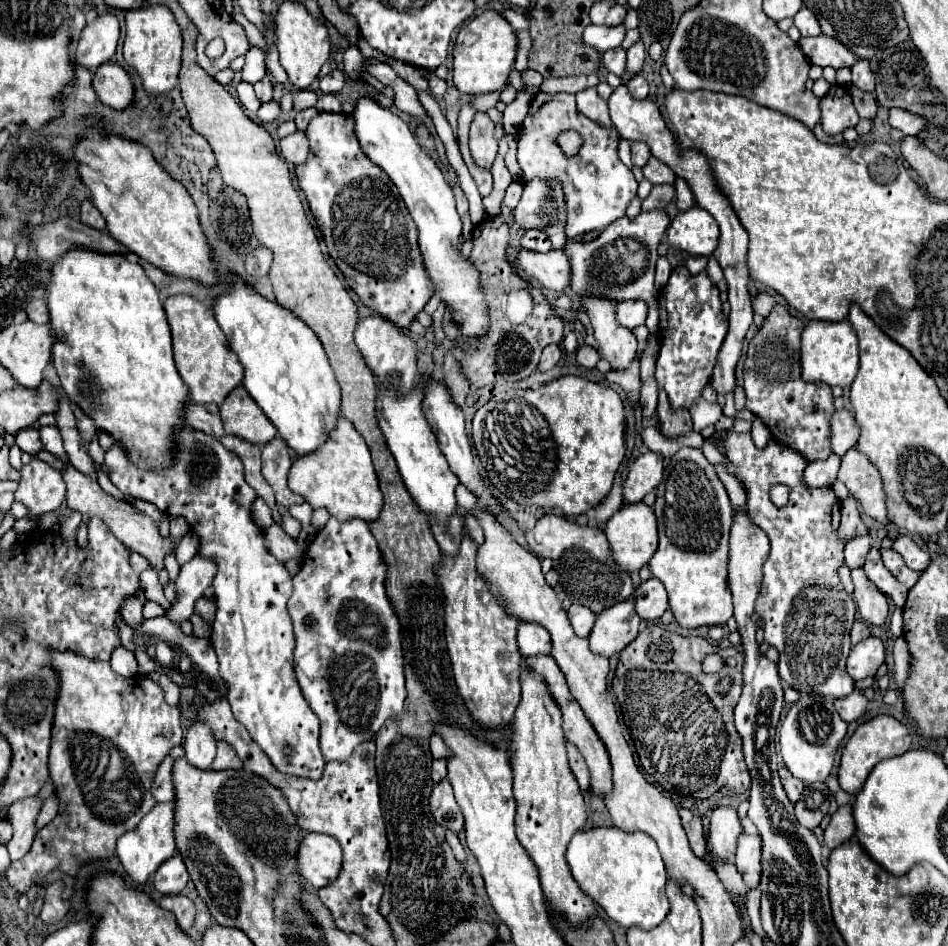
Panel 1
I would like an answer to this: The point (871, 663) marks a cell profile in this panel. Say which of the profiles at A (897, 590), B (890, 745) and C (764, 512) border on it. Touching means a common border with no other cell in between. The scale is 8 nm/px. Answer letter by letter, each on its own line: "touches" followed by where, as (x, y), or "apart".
A: apart
B: apart
C: touches (846, 666)

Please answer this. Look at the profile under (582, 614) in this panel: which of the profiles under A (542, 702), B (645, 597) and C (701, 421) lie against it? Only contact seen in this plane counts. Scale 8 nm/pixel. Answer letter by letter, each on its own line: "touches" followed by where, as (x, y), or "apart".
A: apart
B: apart
C: apart

